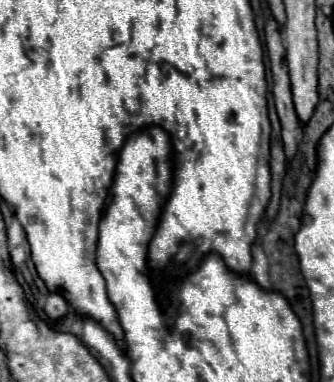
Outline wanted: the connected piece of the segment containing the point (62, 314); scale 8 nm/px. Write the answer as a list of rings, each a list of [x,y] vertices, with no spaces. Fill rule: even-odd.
[[[50,293],[48,299],[46,299],[46,305],[44,305],[44,311],[46,311],[46,315],[48,315],[52,321],[58,323],[58,321],[64,321],[64,319],[68,317],[70,307],[68,307],[68,303],[64,301],[62,295]]]

